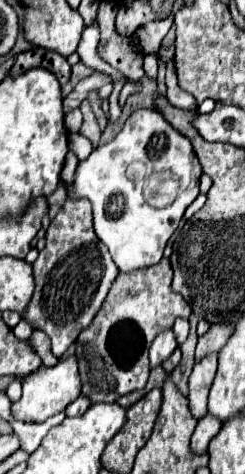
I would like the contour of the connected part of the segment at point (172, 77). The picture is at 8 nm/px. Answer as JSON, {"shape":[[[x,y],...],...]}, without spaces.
{"shape":[[[171,58],[171,62],[167,62],[167,100],[183,110],[193,110],[197,108],[195,98],[191,98],[191,94],[187,94],[179,84],[177,84],[177,74],[175,74],[175,58]]]}

